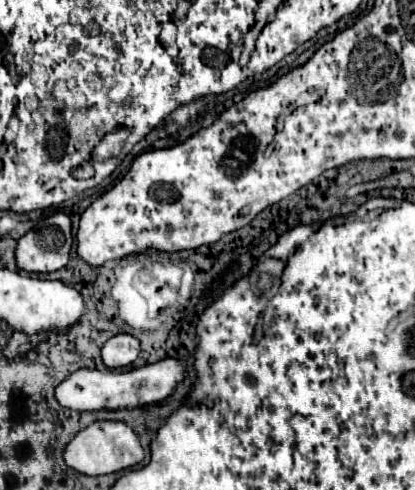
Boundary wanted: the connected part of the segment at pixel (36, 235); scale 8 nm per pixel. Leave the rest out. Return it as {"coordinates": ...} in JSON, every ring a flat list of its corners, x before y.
{"coordinates":[[65,213,45,217,17,243,17,267,27,273,51,273,69,263,73,247,71,219]]}

